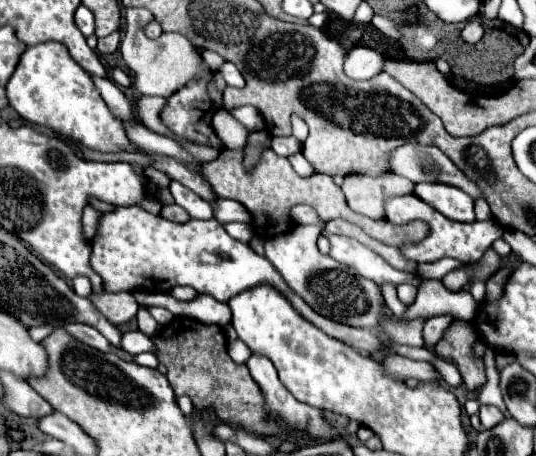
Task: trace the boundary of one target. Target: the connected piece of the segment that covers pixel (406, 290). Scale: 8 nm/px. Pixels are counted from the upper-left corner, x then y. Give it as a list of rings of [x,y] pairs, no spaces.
[[[401,284],[396,287],[399,299],[406,305],[411,305],[415,301],[417,288],[410,284]]]

